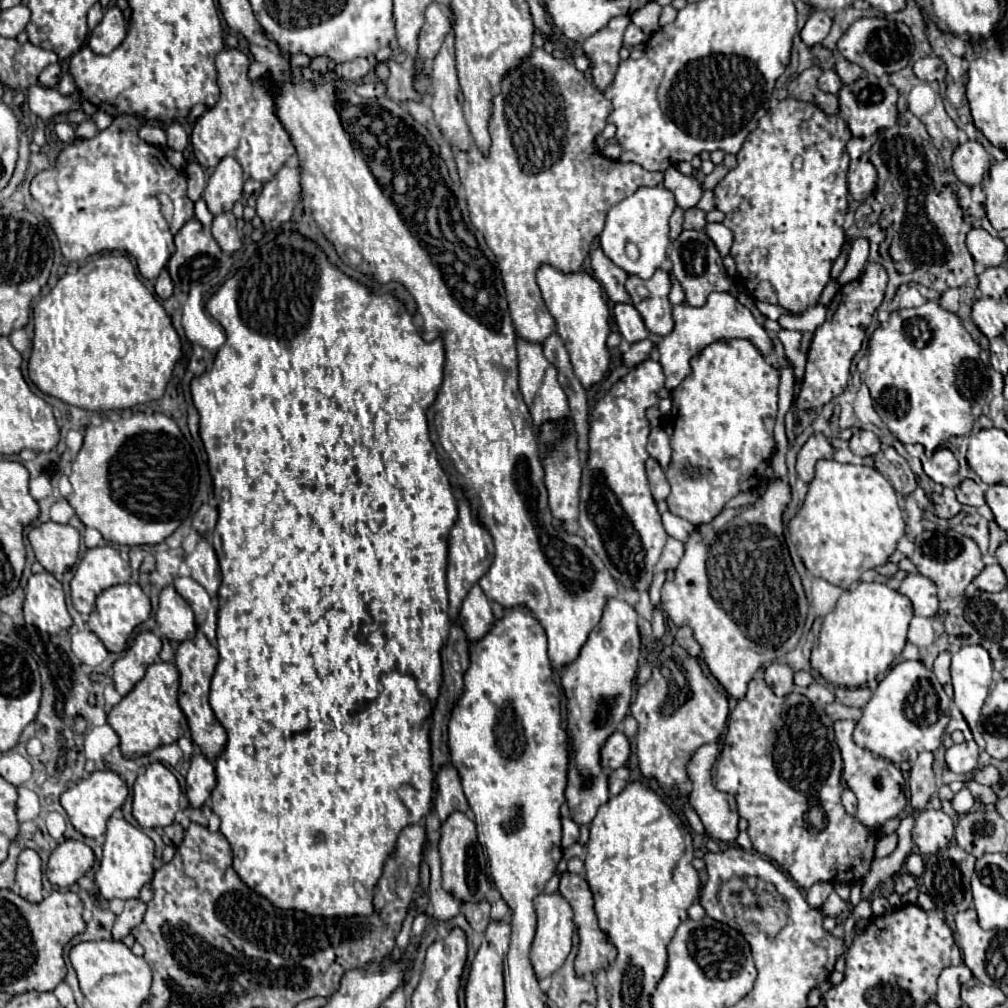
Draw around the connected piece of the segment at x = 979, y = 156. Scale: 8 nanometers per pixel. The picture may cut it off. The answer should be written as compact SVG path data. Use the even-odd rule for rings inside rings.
M977 141L961 143L953 151L953 171L959 181L973 187L979 185L987 173L987 167L991 165L993 157L985 151L985 147Z

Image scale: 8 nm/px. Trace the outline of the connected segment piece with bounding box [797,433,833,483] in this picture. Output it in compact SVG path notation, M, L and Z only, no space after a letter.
M821 433L811 435L797 455L797 477L803 483L809 483L813 479L815 463L819 459L833 459L833 447Z

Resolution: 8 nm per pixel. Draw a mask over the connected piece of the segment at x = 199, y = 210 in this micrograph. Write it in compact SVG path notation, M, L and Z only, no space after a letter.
M199 199L199 201L195 203L195 217L197 217L205 227L209 227L211 221L213 221L213 213L207 209L207 203L205 203L203 199Z

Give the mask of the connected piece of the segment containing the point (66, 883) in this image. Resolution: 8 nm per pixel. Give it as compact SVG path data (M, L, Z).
M67 839L57 845L47 863L47 879L57 887L71 887L95 863L93 849L81 841Z

